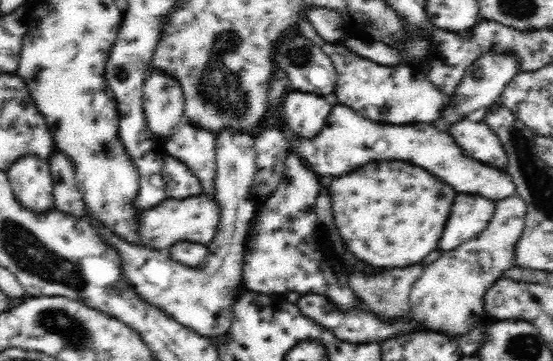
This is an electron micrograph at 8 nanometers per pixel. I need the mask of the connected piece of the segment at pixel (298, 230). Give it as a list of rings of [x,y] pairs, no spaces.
[[[289,153],[282,182],[272,196],[258,207],[252,224],[253,229],[247,236],[243,252],[243,284],[246,289],[267,295],[282,295],[289,292],[297,292],[300,295],[319,294],[337,306],[341,312],[352,312],[356,308],[363,308],[364,300],[350,287],[340,257],[334,256],[329,237],[321,233],[321,225],[314,212],[314,206],[322,183],[323,179],[319,175],[312,172],[295,154]]]

